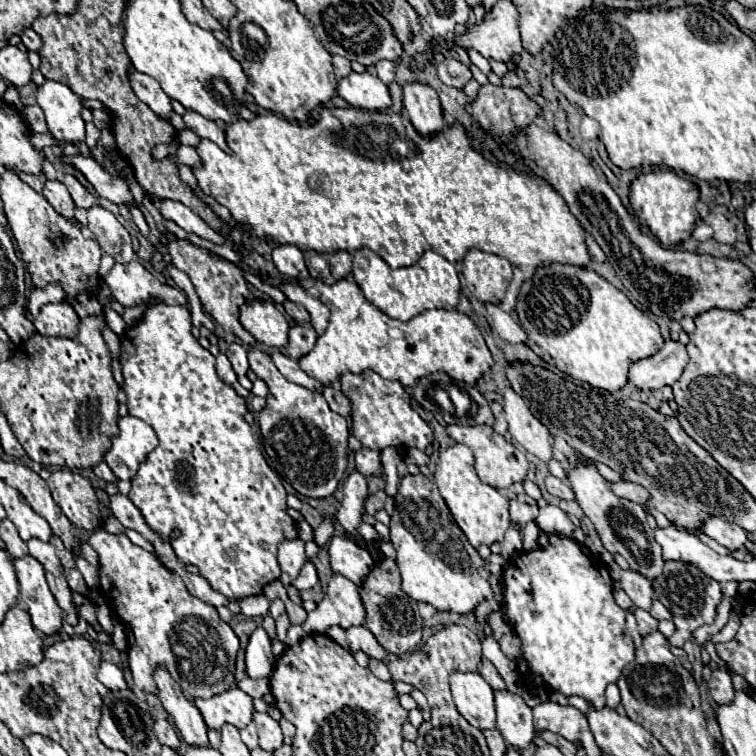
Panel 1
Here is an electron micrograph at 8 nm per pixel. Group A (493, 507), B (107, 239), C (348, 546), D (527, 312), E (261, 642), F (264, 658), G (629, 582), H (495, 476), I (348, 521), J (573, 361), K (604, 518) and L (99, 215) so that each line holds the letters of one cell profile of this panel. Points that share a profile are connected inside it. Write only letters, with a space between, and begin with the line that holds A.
A
B L
C
D J
E F
G
H
I
K

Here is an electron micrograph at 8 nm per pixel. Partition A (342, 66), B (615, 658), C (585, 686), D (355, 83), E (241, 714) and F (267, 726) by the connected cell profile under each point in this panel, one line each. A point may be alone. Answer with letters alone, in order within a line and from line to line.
A
B C
D
E
F

